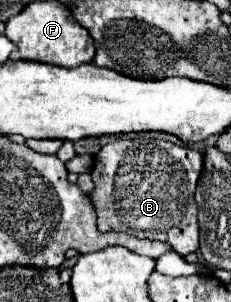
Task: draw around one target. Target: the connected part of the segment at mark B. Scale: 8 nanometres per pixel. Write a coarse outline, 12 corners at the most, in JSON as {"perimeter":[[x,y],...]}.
{"perimeter":[[118,139],[94,157],[98,231],[198,249],[202,153]]}

